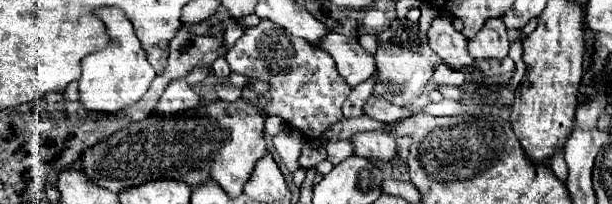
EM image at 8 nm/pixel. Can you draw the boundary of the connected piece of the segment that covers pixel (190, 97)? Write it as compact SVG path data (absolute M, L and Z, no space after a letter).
M181 79L181 81L173 81L165 89L155 109L155 115L173 115L173 113L195 109L199 105L201 105L201 97L187 85L185 79Z

